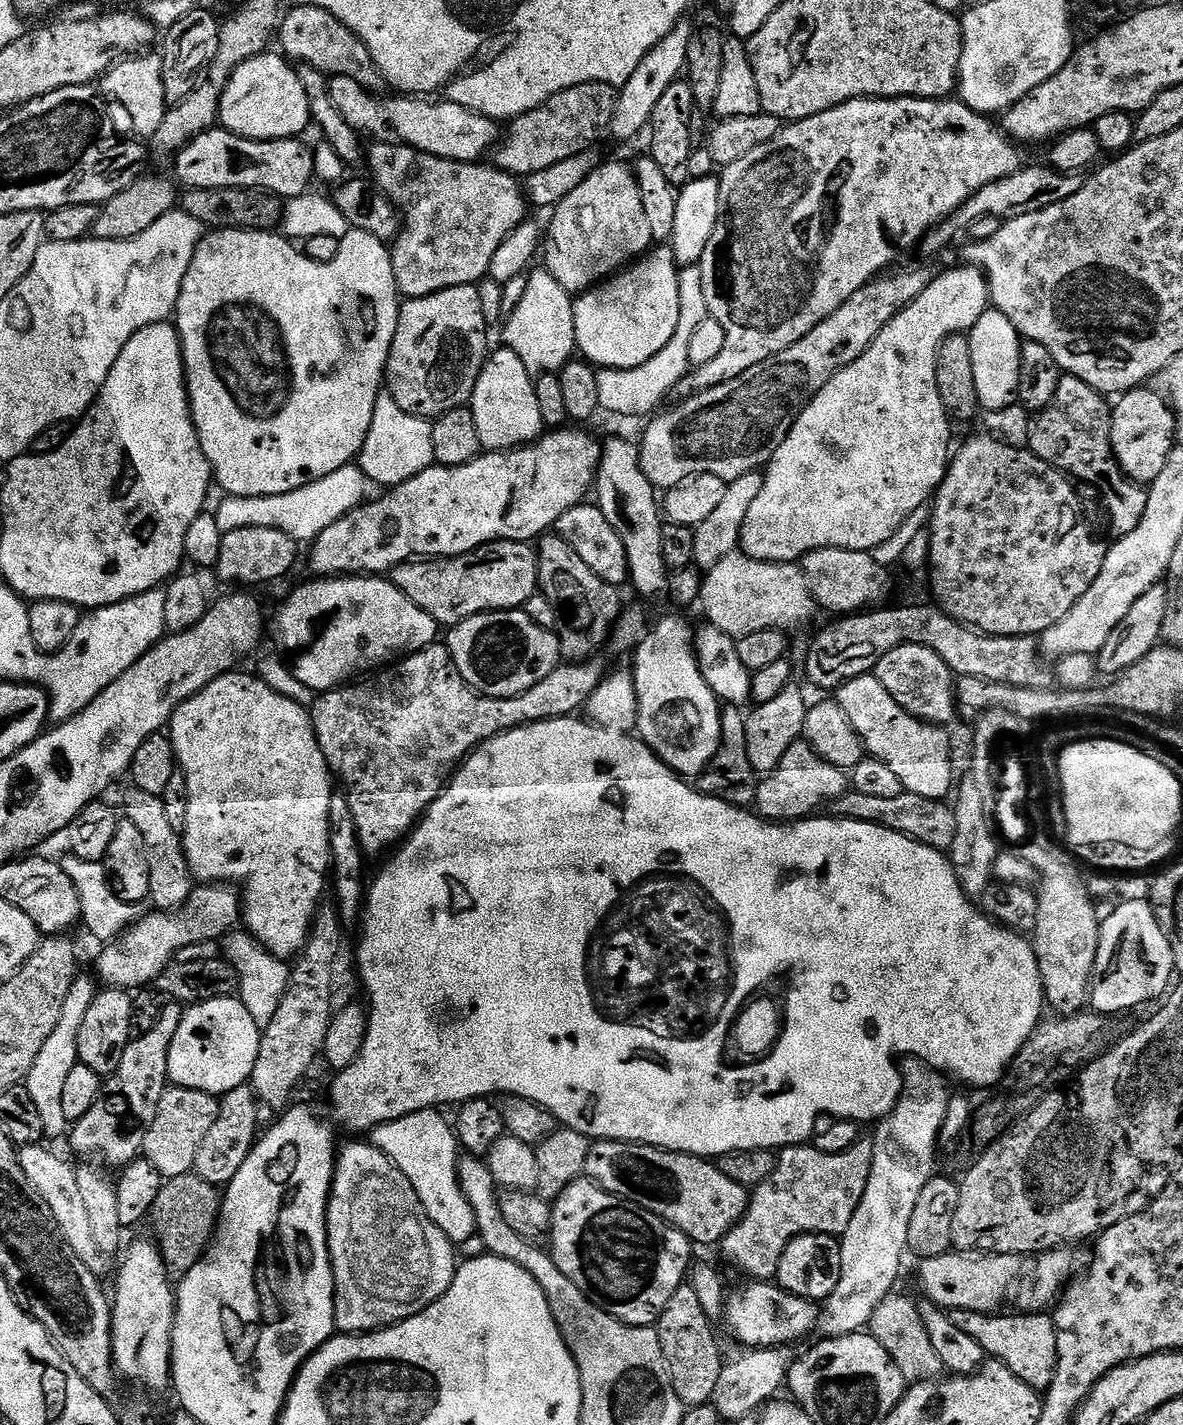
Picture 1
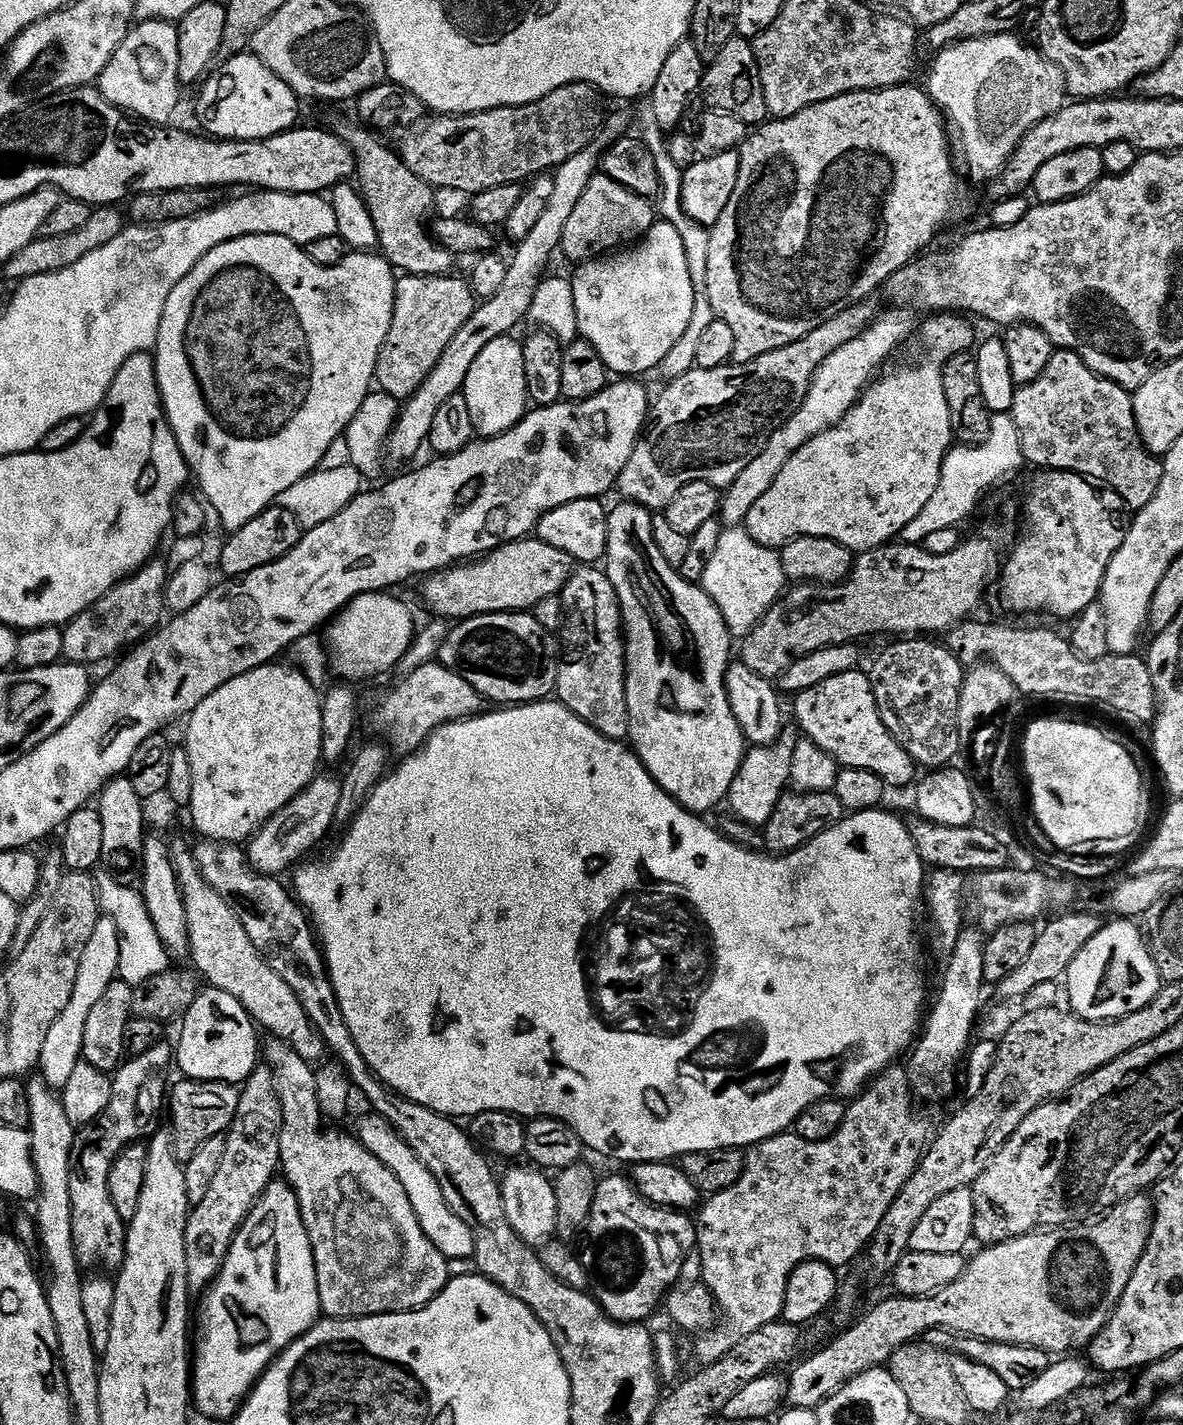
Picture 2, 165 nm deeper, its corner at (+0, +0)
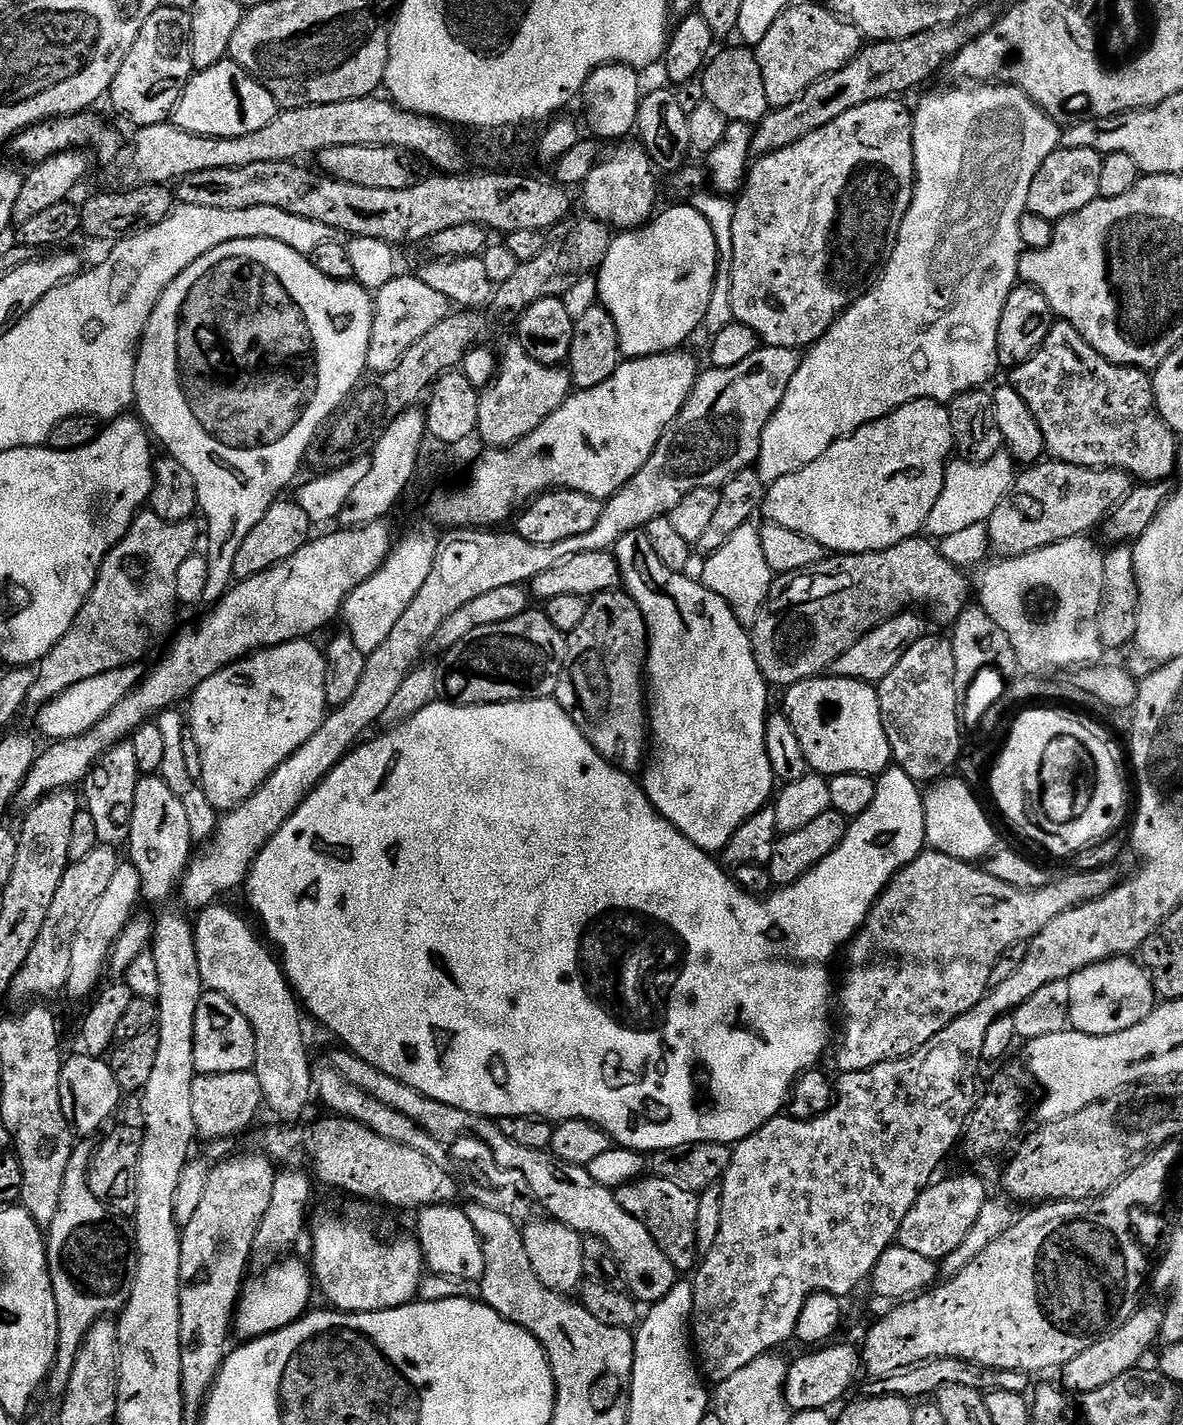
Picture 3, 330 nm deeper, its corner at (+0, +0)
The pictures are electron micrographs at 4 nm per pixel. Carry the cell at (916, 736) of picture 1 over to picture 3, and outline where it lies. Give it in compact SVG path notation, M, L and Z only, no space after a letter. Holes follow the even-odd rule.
M821 674L793 684L783 696L783 715L788 717L794 734L798 734L802 754L806 754L813 773L831 778L857 772L876 778L893 763L888 731L884 729L880 700L873 685Z

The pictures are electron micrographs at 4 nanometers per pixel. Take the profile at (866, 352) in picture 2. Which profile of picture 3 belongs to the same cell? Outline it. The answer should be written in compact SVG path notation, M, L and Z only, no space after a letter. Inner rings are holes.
M980 82L980 83L977 83L977 84L976 84L976 85L975 85L975 86L968 86L968 87L972 87L972 88L948 88L948 89L946 89L946 90L945 90L945 92L932 92L932 93L930 93L930 94L929 94L929 96L924 96L924 97L922 97L922 98L921 98L921 100L920 100L920 105L918 105L918 106L917 106L917 108L914 108L914 111L913 111L913 112L912 112L912 141L913 141L913 142L914 142L914 166L915 166L915 167L916 167L916 185L915 185L915 186L914 186L914 194L913 194L913 195L912 195L912 201L911 201L911 202L910 202L910 210L909 210L909 211L908 211L908 213L907 213L907 214L906 214L906 218L905 218L905 219L904 219L904 225L903 225L903 226L901 226L901 227L900 227L900 233L899 233L899 234L898 234L898 238L897 238L897 239L896 239L896 245L895 245L895 246L894 246L894 250L893 250L893 251L892 251L892 257L891 257L891 258L889 258L889 260L888 260L888 263L887 263L887 264L885 264L885 266L884 266L884 270L883 270L883 272L881 272L881 274L880 274L880 278L879 278L879 280L877 280L877 281L876 281L876 283L875 283L875 285L874 285L874 286L873 286L873 287L871 287L871 288L869 288L869 290L868 290L868 292L867 292L867 294L865 294L865 295L864 295L864 296L863 296L863 297L862 297L862 298L858 298L858 299L857 299L857 300L855 300L855 301L854 301L854 303L853 303L853 304L851 304L851 306L850 306L850 307L848 307L848 309L847 309L847 310L845 310L845 312L844 312L844 313L843 313L843 314L842 314L842 315L840 315L840 316L839 316L839 317L838 317L838 319L836 319L836 320L835 320L835 322L834 322L834 323L832 323L832 325L831 325L831 326L830 326L830 330L829 330L829 331L828 331L828 332L827 332L827 333L826 333L826 335L824 335L824 336L823 336L823 338L822 338L822 339L820 339L820 341L819 341L819 342L817 342L817 343L815 343L815 344L813 344L813 345L811 345L811 348L810 348L810 351L809 351L809 352L808 352L808 353L807 353L807 355L808 355L808 354L809 354L809 356L807 356L807 355L805 355L805 356L804 356L804 357L803 357L803 359L801 359L801 362L800 362L800 365L799 365L799 366L798 366L798 370L797 370L797 371L796 371L796 373L795 373L795 374L794 374L794 378L790 378L790 386L789 386L789 387L788 387L788 389L787 389L787 390L786 390L786 394L785 394L785 395L784 395L784 397L783 397L783 398L782 398L782 402L781 402L781 403L780 403L780 408L779 408L779 410L777 410L777 412L775 412L775 413L774 413L774 414L773 414L773 415L772 415L772 417L771 417L771 418L770 418L770 422L769 422L769 423L768 423L768 425L767 425L767 426L766 426L766 430L762 430L762 442L761 442L761 443L760 443L760 456L759 456L759 457L758 457L758 459L757 459L757 460L756 460L756 463L755 463L755 467L756 467L756 468L757 468L757 469L758 469L758 471L759 471L759 474L760 474L760 476L761 476L761 477L762 477L762 478L763 478L763 480L764 480L764 483L765 483L765 485L770 485L770 484L773 484L773 482L775 482L775 481L776 481L776 480L777 480L777 479L778 479L778 478L786 478L786 474L794 474L794 473L795 473L795 472L797 472L797 471L798 471L798 470L802 470L802 469L803 469L803 468L805 468L805 467L806 467L806 466L810 466L810 462L814 462L814 461L815 461L815 460L817 460L817 459L818 459L818 458L822 458L822 454L826 454L826 450L830 450L830 446L831 446L831 445L832 445L832 444L833 444L833 443L834 443L834 442L838 442L838 441L839 441L839 440L840 440L840 439L842 439L842 437L843 437L843 436L850 436L850 435L852 435L852 433L854 433L854 432L857 432L857 431L858 431L858 429L859 429L859 428L861 428L861 427L862 427L862 426L866 426L866 425L867 425L867 424L869 424L869 423L870 423L870 422L874 422L874 421L875 421L875 420L880 420L880 419L881 419L881 418L883 418L883 417L884 417L884 416L888 416L888 415L889 415L889 414L891 414L891 413L892 413L892 412L893 412L893 411L894 411L894 410L898 410L898 409L899 409L899 408L901 408L901 407L902 407L902 406L906 406L906 405L907 405L907 404L909 404L909 403L910 403L910 402L911 402L911 400L939 400L939 401L941 401L941 402L950 402L950 401L952 401L952 399L953 399L953 398L955 398L955 397L956 397L956 396L961 396L961 394L962 394L962 393L964 393L964 392L970 392L970 391L973 391L973 390L976 390L976 389L979 389L979 388L980 388L980 387L981 387L981 386L984 386L984 385L987 385L987 384L984 384L984 383L986 383L986 382L987 382L987 380L988 380L988 379L990 379L990 378L991 378L991 376L992 376L992 375L994 375L994 374L995 374L995 372L998 372L998 369L999 369L999 368L1000 368L1000 359L999 359L999 358L998 358L998 354L997 354L997 353L996 353L996 351L997 351L997 350L998 350L998 322L999 322L999 321L1000 321L1000 319L1001 319L1001 318L1002 318L1002 310L1003 310L1003 309L1004 309L1004 307L1005 307L1005 306L1006 306L1006 298L1010 298L1010 294L1011 294L1011 293L1012 293L1012 289L1013 289L1013 288L1015 288L1015 287L1017 287L1017 284L1018 284L1018 277L1019 277L1019 274L1020 274L1020 258L1021 258L1021 255L1022 255L1022 249L1023 249L1023 248L1024 248L1024 243L1023 243L1023 242L1022 242L1022 234L1021 234L1021 233L1020 233L1020 223L1021 223L1021 222L1022 222L1022 218L1023 218L1023 217L1024 217L1024 213L1025 213L1025 212L1027 212L1027 210L1028 210L1028 199L1029 199L1029 198L1030 198L1030 182L1034 182L1034 174L1038 174L1038 170L1042 170L1042 162L1046 162L1046 158L1050 158L1050 154L1054 154L1054 153L1055 153L1055 152L1056 152L1056 150L1057 150L1057 148L1059 148L1059 147L1061 147L1061 144L1062 144L1062 128L1061 128L1061 125L1059 125L1059 126L1058 126L1058 125L1056 125L1056 124L1059 124L1059 123L1057 123L1057 121L1056 121L1056 120L1055 120L1055 119L1053 119L1053 117L1051 117L1051 116L1049 116L1049 115L1048 115L1048 113L1047 113L1047 112L1045 112L1045 111L1044 111L1044 109L1043 109L1043 108L1041 108L1041 107L1040 107L1040 105L1038 105L1038 104L1036 104L1036 103L1035 103L1035 101L1033 101L1033 100L1032 100L1032 99L1031 99L1031 97L1029 97L1029 96L1028 96L1028 95L1026 95L1026 93L1024 93L1024 91L1023 91L1023 90L1022 90L1022 89L1020 89L1020 88L1017 88L1017 87L1015 87L1015 86L1013 86L1013 85L1011 85L1011 84L1002 84L1002 83L999 83L999 82Z

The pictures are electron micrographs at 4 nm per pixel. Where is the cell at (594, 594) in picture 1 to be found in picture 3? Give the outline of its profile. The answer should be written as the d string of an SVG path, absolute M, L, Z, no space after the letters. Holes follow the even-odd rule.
M623 590L599 592L588 600L582 626L567 633L567 638L568 663L556 687L556 703L581 728L603 760L629 774L639 773L650 748L650 712L646 707L648 623L642 610Z

